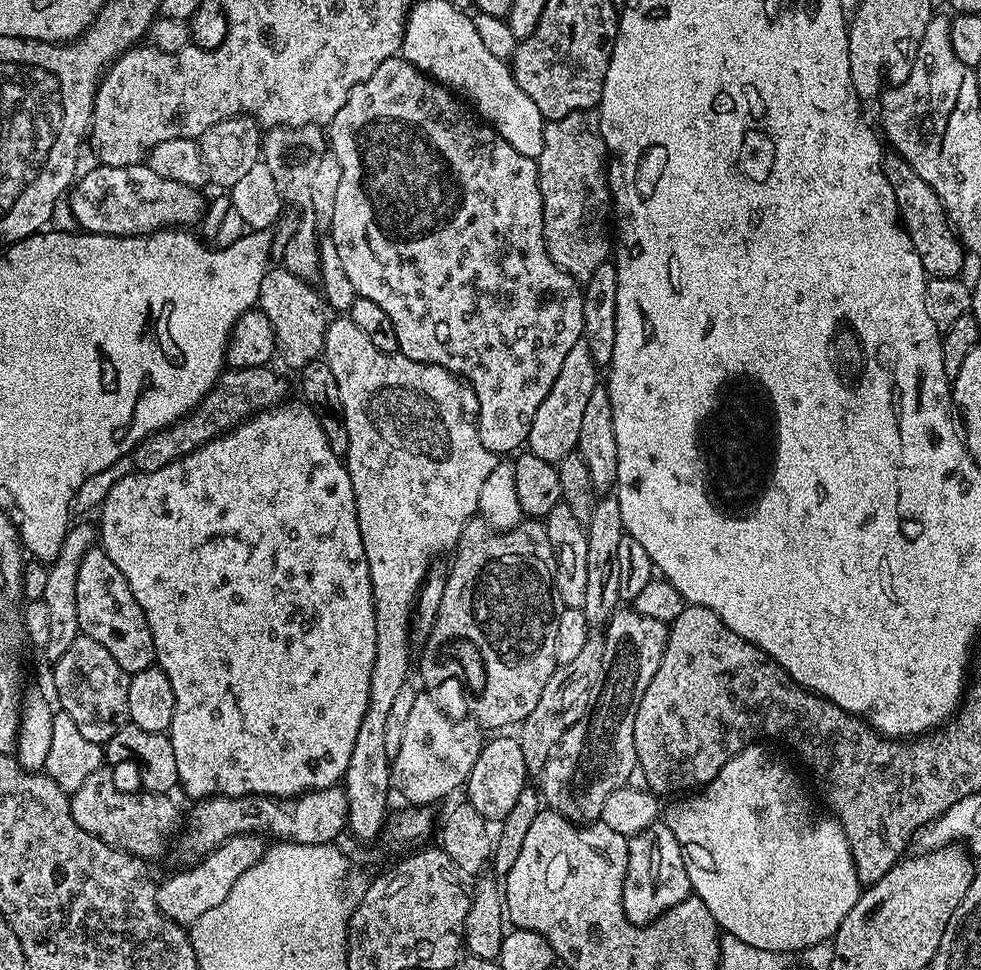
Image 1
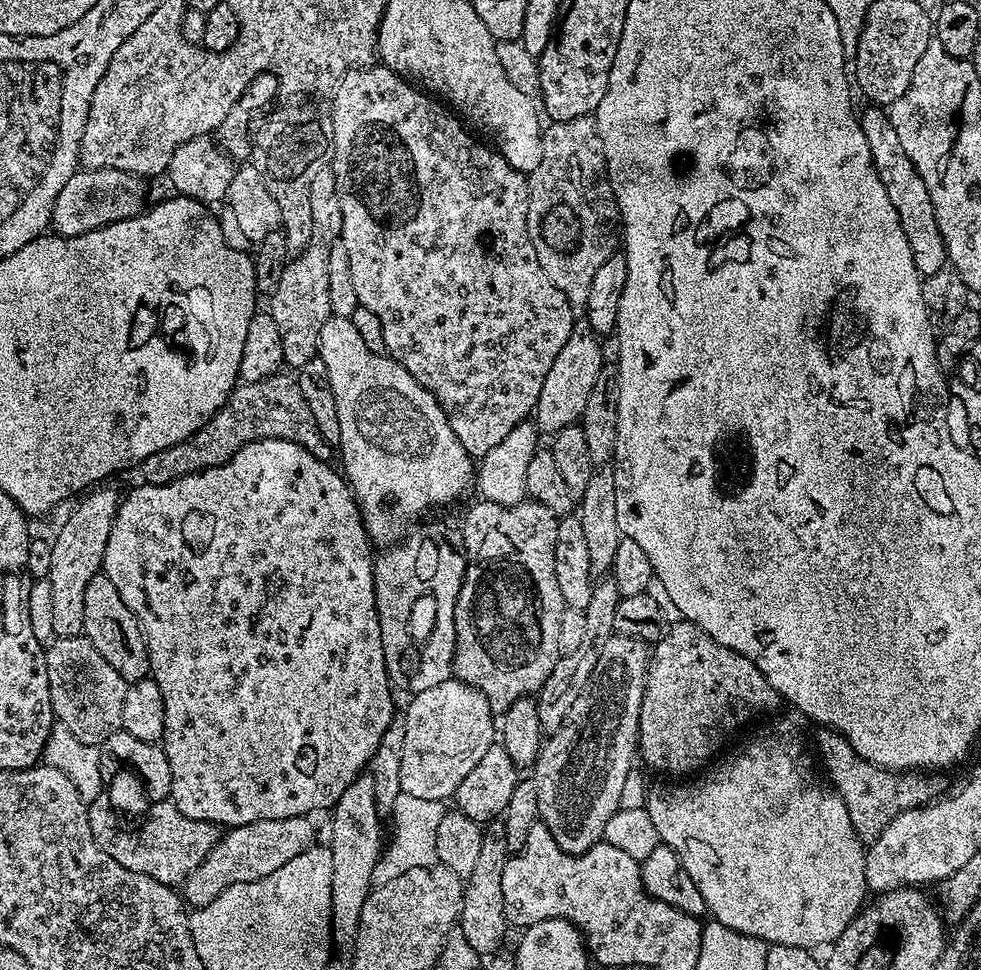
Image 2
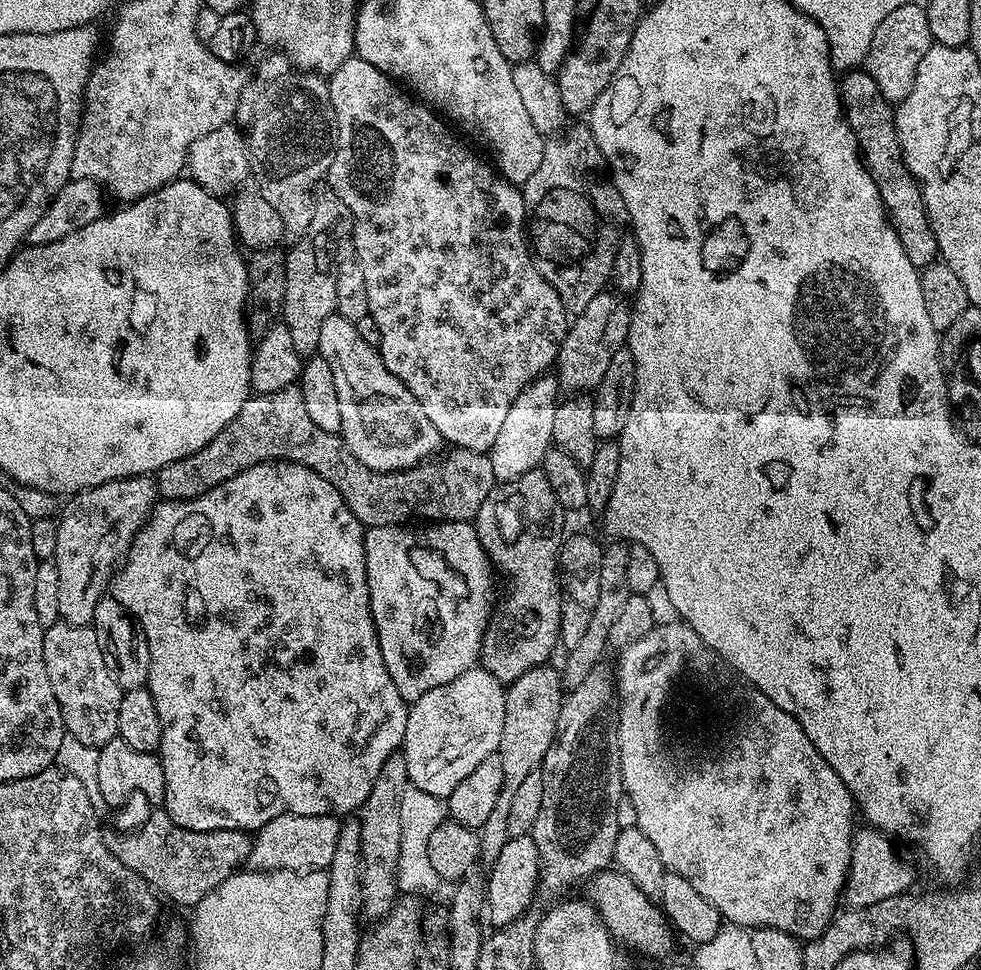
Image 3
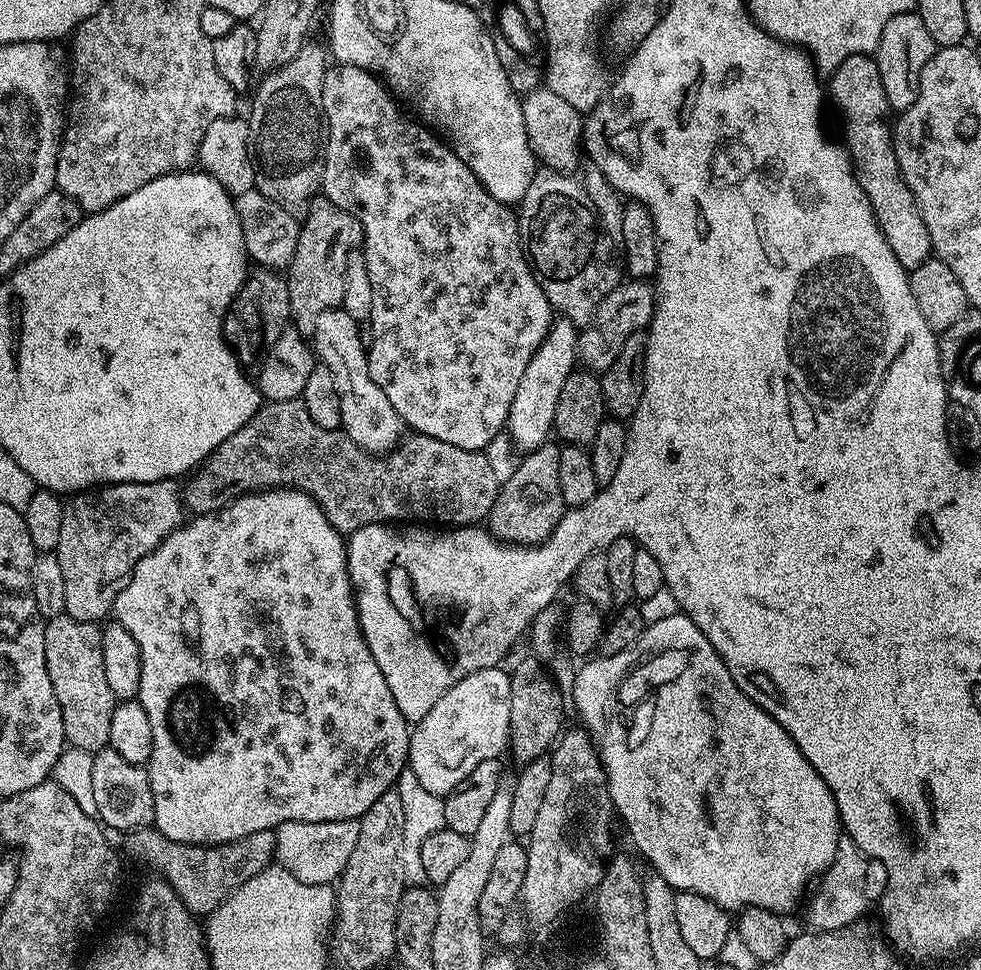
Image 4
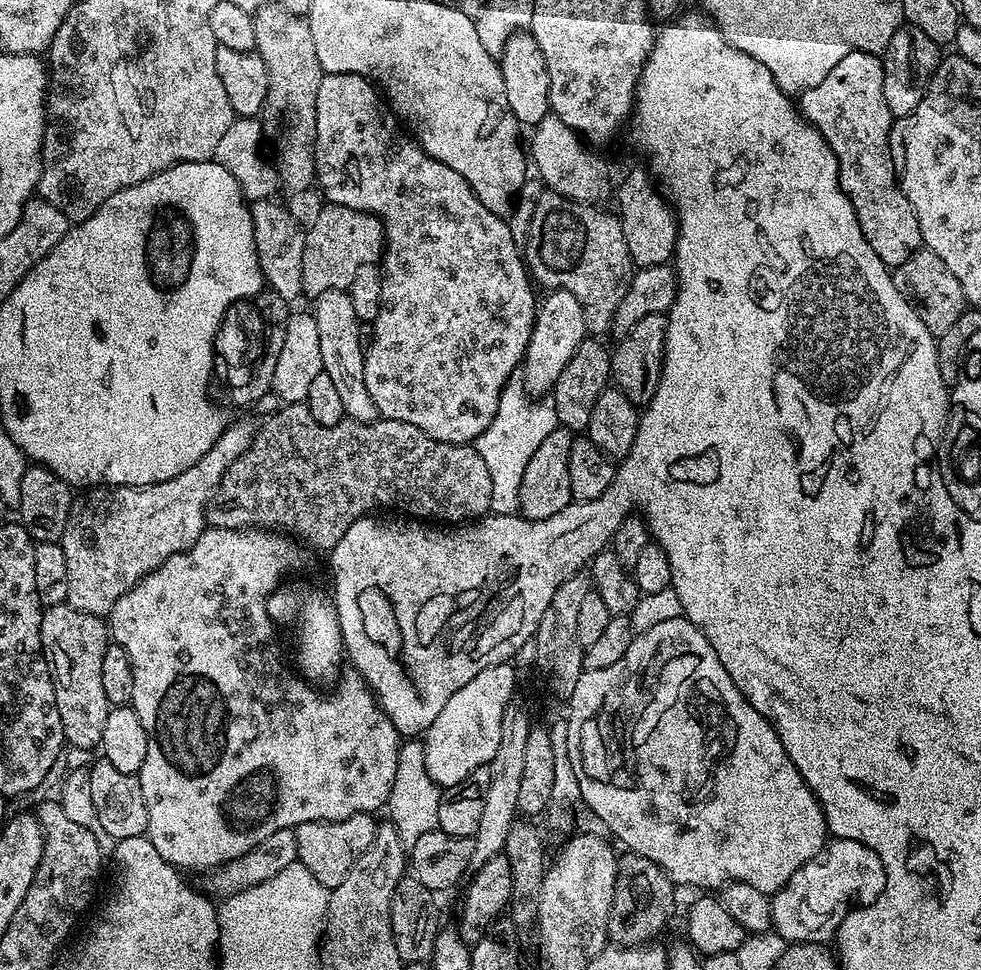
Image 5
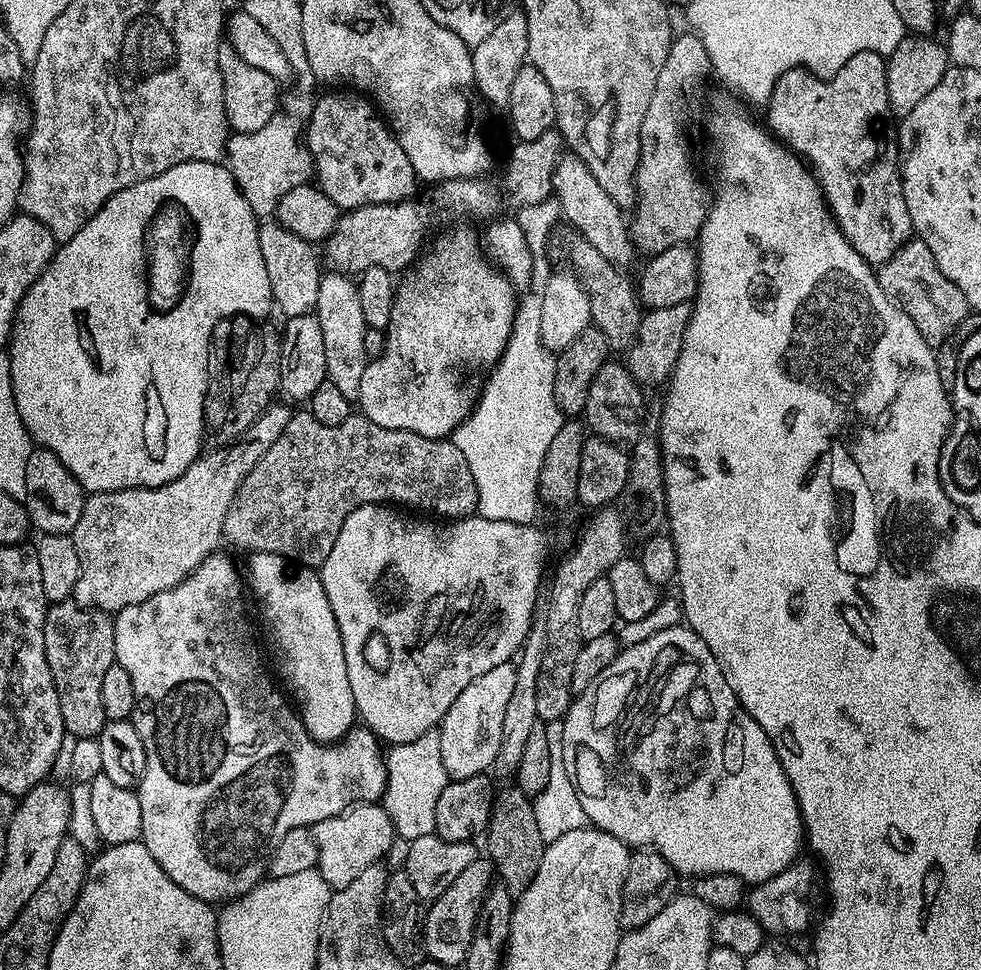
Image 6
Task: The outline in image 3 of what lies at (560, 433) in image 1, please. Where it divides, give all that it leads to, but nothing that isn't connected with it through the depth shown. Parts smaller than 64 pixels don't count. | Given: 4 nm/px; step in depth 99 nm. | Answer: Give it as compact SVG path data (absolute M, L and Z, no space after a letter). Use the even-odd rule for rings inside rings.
M615 291L600 292L569 323L568 333L564 336L554 365L554 375L565 393L584 394L595 390L602 378L606 378L610 358L614 358L614 354L627 345L632 309L629 301L624 300L627 299Z

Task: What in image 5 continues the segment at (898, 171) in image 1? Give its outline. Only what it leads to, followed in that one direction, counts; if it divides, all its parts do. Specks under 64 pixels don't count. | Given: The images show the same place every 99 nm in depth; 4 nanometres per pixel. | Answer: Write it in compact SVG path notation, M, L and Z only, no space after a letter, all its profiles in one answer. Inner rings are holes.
M851 52L818 82L818 86L807 88L799 93L798 111L812 127L817 128L822 138L830 146L837 163L840 164L840 188L848 193L852 206L856 211L858 226L862 226L862 234L866 242L870 242L870 250L882 258L888 269L894 270L906 262L923 245L922 230L918 230L918 218L914 218L914 210L900 189L898 173L892 161L890 150L890 130L894 119L890 106L886 106L886 94L882 90L884 81L884 61L874 52Z

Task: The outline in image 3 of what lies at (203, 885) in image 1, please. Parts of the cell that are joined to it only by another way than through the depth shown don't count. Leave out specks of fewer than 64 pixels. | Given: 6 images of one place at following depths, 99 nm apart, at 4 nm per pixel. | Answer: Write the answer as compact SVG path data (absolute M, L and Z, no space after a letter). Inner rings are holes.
M286 814L266 822L255 833L247 867L257 872L306 872L327 870L338 847L341 821L335 816Z

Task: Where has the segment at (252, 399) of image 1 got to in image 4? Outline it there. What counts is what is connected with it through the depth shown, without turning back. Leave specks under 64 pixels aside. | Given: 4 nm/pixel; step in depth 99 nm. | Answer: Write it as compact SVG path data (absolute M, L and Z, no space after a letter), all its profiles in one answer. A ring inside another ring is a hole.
M303 399L261 403L260 409L254 414L254 418L250 418L250 422L246 422L246 426L234 430L234 434L230 434L230 438L226 438L226 442L222 442L222 446L214 449L205 458L204 463L191 473L188 482L189 484L185 483L182 488L182 503L189 513L198 516L217 512L218 509L225 508L226 505L232 503L236 497L247 496L250 492L258 492L270 488L297 488L300 492L307 492L309 496L317 500L320 504L320 509L326 514L326 518L342 534L357 532L362 526L387 524L389 522L423 522L428 526L476 526L487 517L488 511L494 506L502 483L498 478L494 478L494 469L490 466L488 457L483 451L462 450L462 446L450 446L450 442L442 442L438 438L412 434L407 438L401 439L400 443L392 451L385 452L383 455L368 452L354 443L342 430L318 426L318 422L314 422L314 418L310 418Z

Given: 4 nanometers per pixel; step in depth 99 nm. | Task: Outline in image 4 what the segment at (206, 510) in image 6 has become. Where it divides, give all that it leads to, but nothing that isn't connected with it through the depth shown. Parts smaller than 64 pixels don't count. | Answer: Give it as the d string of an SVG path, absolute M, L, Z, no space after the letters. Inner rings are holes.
M159 480L149 484L105 484L73 495L69 500L72 501L64 504L62 535L58 537L55 551L62 565L66 589L64 611L70 618L100 622L105 619L104 615L112 612L112 603L132 577L132 568L138 566L138 562L153 552L185 519L182 488L176 480Z

